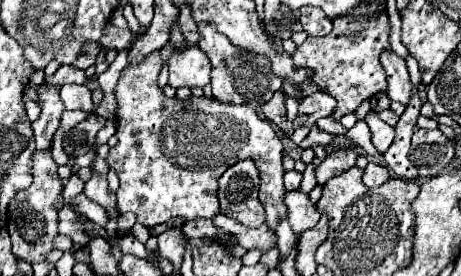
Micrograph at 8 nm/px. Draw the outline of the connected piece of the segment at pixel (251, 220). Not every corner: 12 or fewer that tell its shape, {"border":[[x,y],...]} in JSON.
{"border":[[253,160],[219,178],[221,210],[247,228],[265,222]]}

